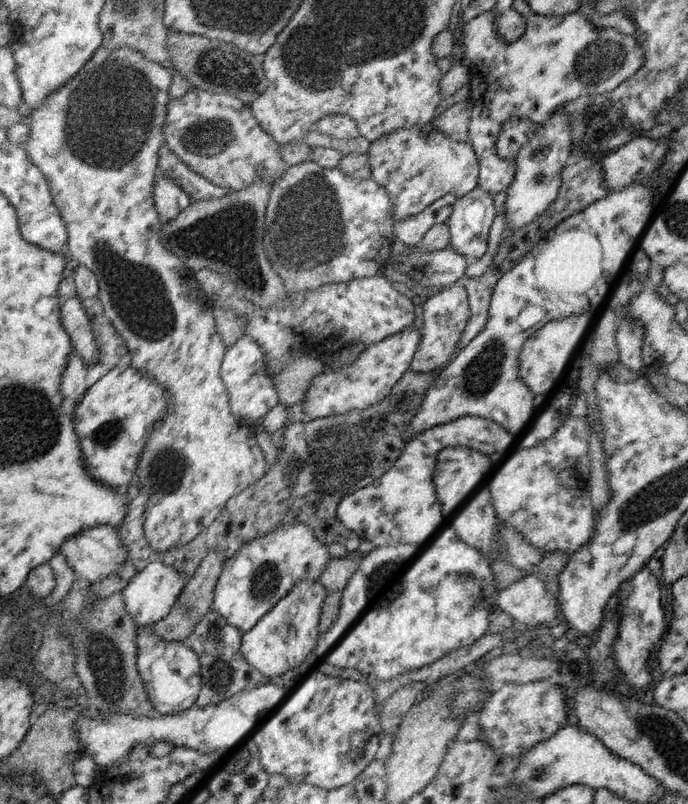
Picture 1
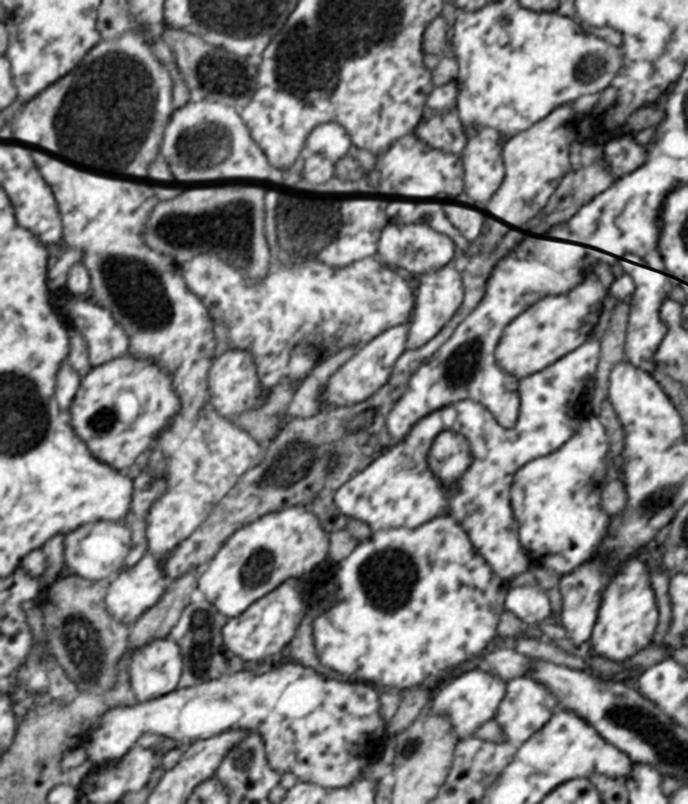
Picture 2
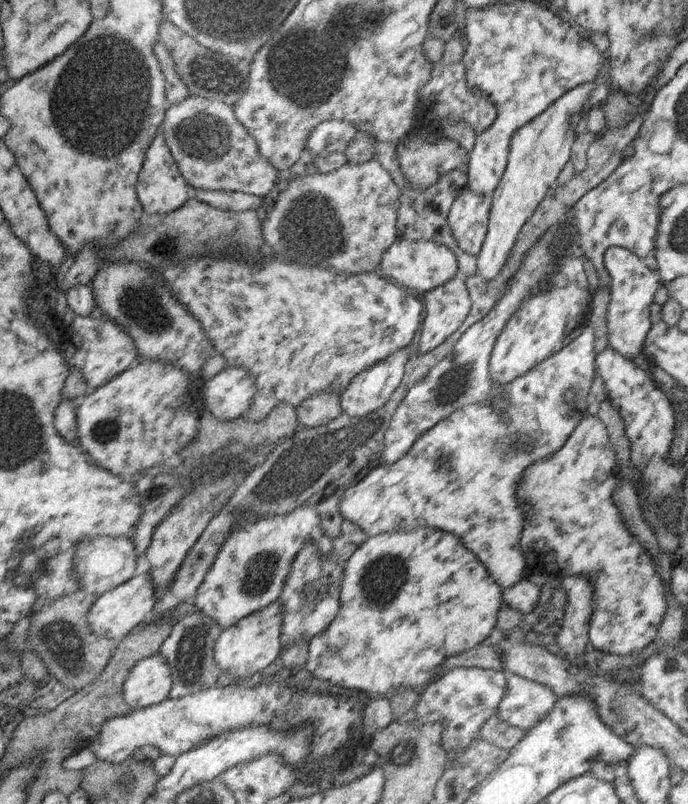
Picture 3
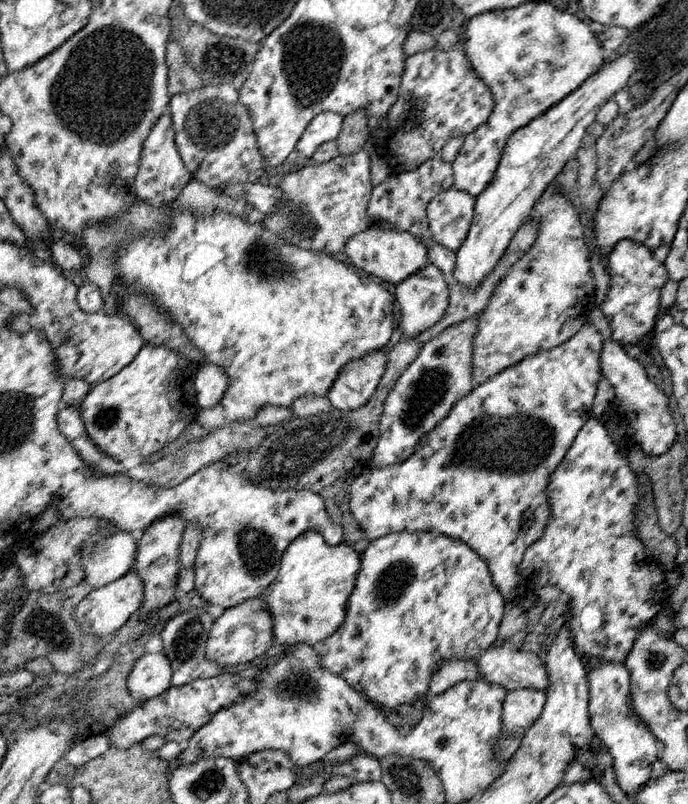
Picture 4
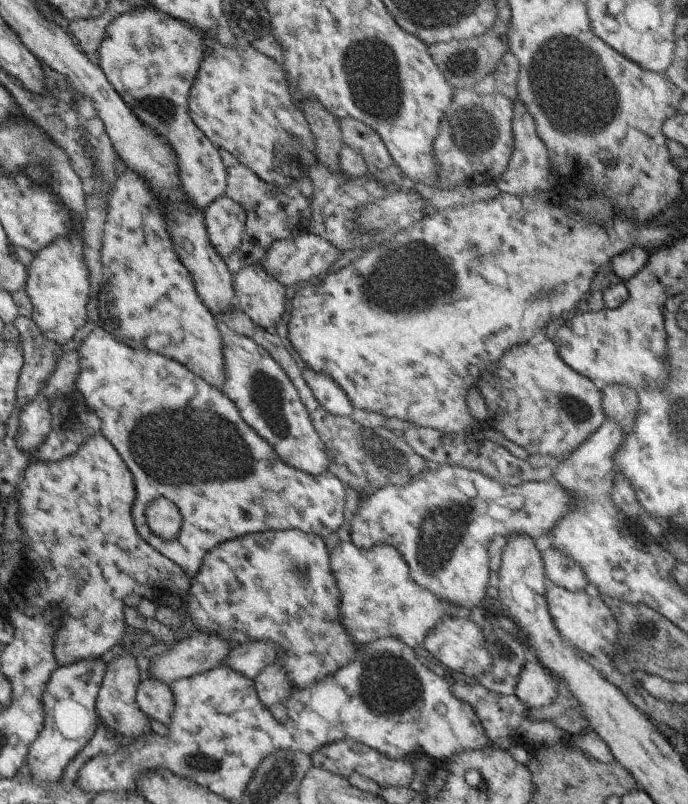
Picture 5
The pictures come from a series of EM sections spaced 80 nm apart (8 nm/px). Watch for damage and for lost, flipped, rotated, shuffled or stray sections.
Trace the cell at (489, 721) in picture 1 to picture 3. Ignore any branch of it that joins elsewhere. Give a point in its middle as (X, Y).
(529, 701)

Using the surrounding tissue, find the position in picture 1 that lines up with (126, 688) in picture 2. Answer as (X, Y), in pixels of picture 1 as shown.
(138, 698)

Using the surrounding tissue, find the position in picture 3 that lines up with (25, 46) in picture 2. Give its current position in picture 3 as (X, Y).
(19, 31)

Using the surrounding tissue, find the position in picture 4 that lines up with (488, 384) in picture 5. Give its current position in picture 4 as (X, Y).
(197, 377)

